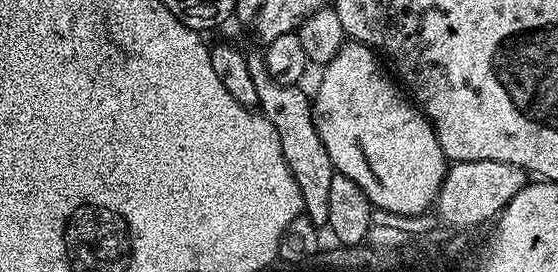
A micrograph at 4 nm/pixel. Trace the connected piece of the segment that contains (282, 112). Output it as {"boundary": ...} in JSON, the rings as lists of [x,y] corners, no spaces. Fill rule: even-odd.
{"boundary":[[[264,70],[254,71],[255,90],[261,115],[265,116],[275,126],[279,134],[279,146],[283,146],[283,158],[299,186],[301,207],[304,215],[317,229],[328,225],[327,218],[331,178],[335,169],[331,162],[331,154],[327,154],[327,146],[323,146],[323,138],[319,138],[319,130],[313,121],[313,102],[310,93],[304,92],[301,86],[281,84],[272,80]]]}

